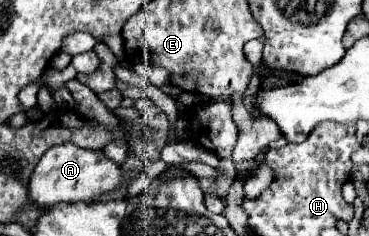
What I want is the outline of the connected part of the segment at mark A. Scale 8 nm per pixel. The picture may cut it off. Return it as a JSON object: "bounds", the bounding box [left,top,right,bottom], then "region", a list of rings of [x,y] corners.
{"bounds":[28,143,128,207],"region":[[[62,143],[50,147],[34,167],[28,183],[28,201],[38,207],[52,207],[62,201],[92,201],[104,193],[116,191],[126,183],[128,173],[116,161],[108,159],[104,151],[82,149],[74,143]]]}

